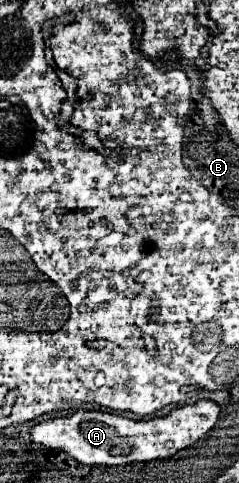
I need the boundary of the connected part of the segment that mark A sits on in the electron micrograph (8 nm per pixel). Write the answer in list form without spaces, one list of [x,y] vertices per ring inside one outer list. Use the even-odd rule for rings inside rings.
[[[198,401],[196,405],[186,405],[174,409],[166,417],[156,417],[148,421],[134,421],[116,413],[104,411],[76,411],[70,417],[48,419],[32,427],[32,441],[48,447],[60,449],[70,457],[86,465],[126,465],[126,463],[148,463],[156,459],[170,459],[178,451],[192,447],[210,429],[214,429],[220,415],[220,407],[214,401]]]

